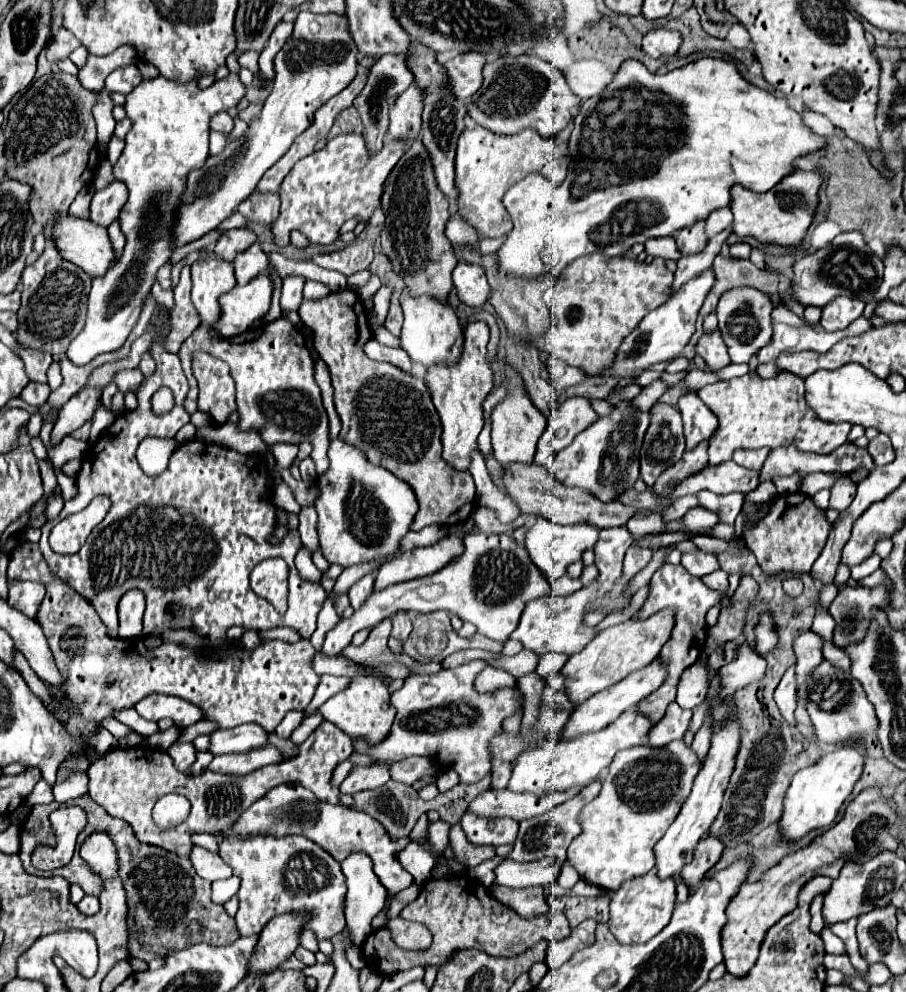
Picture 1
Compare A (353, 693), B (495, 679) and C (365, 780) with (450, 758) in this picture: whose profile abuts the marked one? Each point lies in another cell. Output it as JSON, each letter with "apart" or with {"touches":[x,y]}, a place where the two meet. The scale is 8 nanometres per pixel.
{"A":{"touches":[389,728]},"B":{"touches":[491,690]},"C":{"touches":[383,760]}}

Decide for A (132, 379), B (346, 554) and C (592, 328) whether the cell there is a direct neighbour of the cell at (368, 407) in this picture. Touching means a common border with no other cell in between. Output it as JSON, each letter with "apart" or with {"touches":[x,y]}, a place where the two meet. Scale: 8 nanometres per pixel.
{"A":"apart","B":{"touches":[389,471]},"C":"apart"}

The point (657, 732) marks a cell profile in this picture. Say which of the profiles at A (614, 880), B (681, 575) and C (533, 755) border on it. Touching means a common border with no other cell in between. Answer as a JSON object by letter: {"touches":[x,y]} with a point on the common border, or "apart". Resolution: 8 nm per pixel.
{"A":{"touches":[665,744]},"B":{"touches":[664,713]},"C":{"touches":[647,735]}}

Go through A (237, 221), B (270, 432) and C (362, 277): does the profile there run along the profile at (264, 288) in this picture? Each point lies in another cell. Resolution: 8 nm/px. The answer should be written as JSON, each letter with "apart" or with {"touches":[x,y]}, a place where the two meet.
{"A":"apart","B":{"touches":[241,333]},"C":"apart"}

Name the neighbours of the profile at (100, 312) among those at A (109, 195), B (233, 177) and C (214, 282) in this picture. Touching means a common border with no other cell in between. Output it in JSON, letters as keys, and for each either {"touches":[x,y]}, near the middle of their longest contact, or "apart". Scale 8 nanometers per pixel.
{"A":{"touches":[126,197]},"B":{"touches":[182,197]},"C":"apart"}

